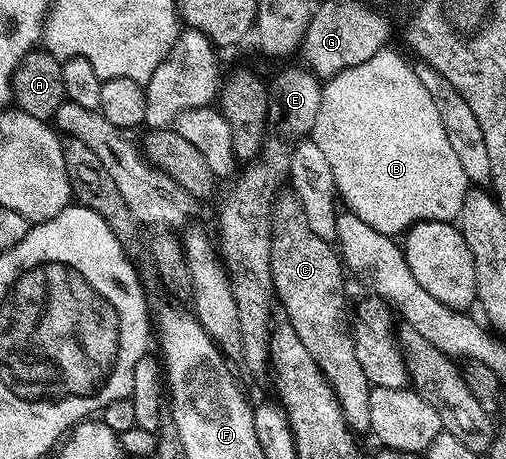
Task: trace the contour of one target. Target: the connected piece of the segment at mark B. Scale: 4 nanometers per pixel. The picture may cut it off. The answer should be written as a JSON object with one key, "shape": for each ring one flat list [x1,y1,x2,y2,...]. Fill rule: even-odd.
{"shape":[[393,47,376,51,376,55,372,55,372,59,367,59,365,63,356,63,356,67,348,67,344,71,340,71,322,85,320,112,316,115,312,139,316,143,316,147,320,147,324,159,328,159,328,167,332,167,334,185,341,202,343,199,349,212,364,219,364,223,368,223,368,227,376,227,376,231,397,238,399,235,405,234,406,230,418,221,457,222,460,211,464,207,464,195,466,190,471,188,472,183,464,175,464,167,460,167,460,162,452,152,452,146,448,144,448,135,444,135,444,123,440,123,440,111,436,111,436,103,432,103,432,95,428,95,424,83,420,83,420,79,416,79,413,64,409,60,406,62]]}

